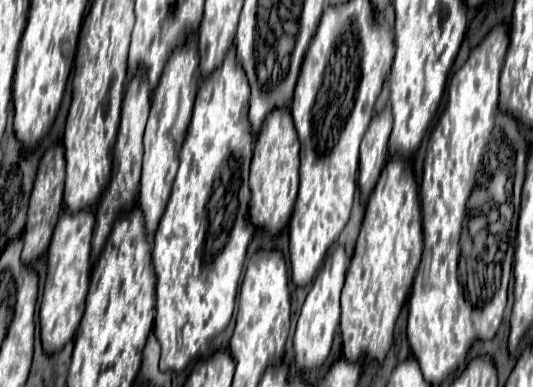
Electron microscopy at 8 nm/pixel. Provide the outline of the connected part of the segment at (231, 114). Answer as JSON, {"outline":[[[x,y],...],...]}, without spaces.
{"outline":[[[228,49],[222,65],[204,79],[198,101],[194,103],[192,123],[180,149],[180,167],[172,185],[172,195],[154,235],[152,263],[158,279],[154,333],[162,345],[160,367],[164,371],[182,371],[200,349],[208,349],[210,337],[226,329],[234,313],[246,247],[252,237],[252,225],[246,219],[250,201],[248,169],[254,147],[254,135],[248,123],[248,97],[250,87],[244,69],[238,65],[234,49]]]}

